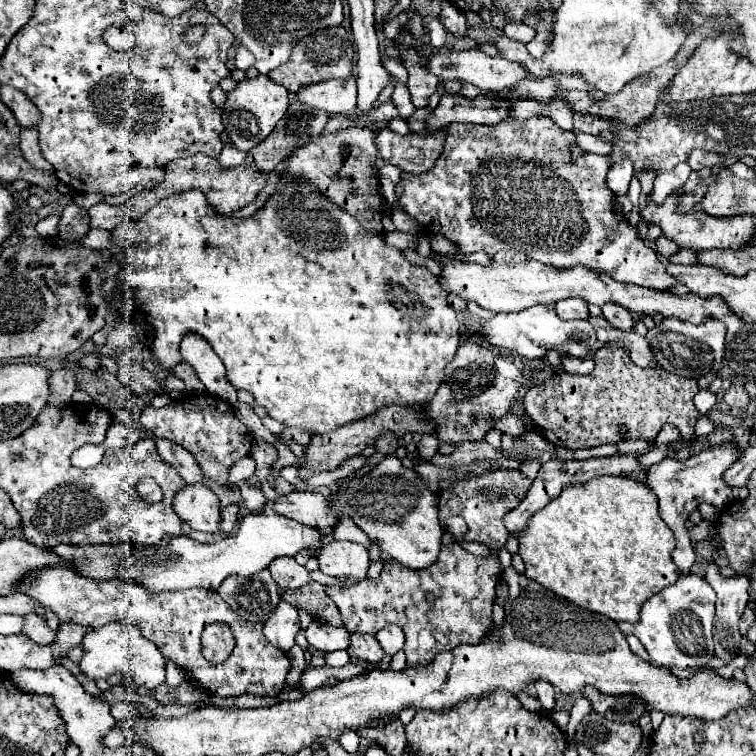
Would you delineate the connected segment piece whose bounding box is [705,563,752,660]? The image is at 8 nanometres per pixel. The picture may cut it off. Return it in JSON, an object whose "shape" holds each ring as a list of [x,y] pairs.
{"shape":[[[716,563],[707,568],[705,578],[718,594],[714,618],[714,652],[716,656],[730,660],[730,656],[734,656],[740,646],[738,620],[748,604],[748,588],[752,578],[746,574],[725,578]]]}

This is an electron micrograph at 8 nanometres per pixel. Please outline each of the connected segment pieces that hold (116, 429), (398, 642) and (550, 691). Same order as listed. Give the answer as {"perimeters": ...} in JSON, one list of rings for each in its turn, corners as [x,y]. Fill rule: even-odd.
{"perimeters":[[[[112,422],[108,432],[106,432],[106,440],[104,440],[104,446],[108,448],[126,448],[126,446],[132,446],[140,440],[138,432],[134,430],[132,424],[120,424],[120,422]]],[[[390,624],[390,626],[384,626],[384,628],[376,634],[376,640],[380,642],[382,650],[384,650],[388,656],[392,656],[392,654],[396,654],[398,650],[402,650],[402,646],[404,646],[404,632],[402,632],[400,626]]],[[[544,680],[536,682],[536,696],[538,696],[538,702],[542,704],[544,710],[548,710],[548,712],[554,710],[554,706],[556,706],[556,702],[554,702],[554,688],[548,682],[544,682]]]]}

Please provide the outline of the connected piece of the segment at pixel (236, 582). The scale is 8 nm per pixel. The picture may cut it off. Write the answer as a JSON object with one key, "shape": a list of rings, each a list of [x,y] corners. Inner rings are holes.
{"shape":[[[268,568],[250,578],[230,576],[216,592],[222,596],[224,602],[230,604],[236,614],[240,614],[240,618],[260,624],[270,618],[274,606],[278,606],[280,602],[280,590],[278,586],[274,586]]]}

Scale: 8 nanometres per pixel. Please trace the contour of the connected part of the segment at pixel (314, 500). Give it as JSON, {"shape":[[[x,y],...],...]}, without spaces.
{"shape":[[[294,490],[286,496],[276,498],[272,510],[276,514],[296,520],[300,524],[318,526],[322,530],[322,534],[332,534],[332,528],[338,522],[336,514],[328,508],[328,504],[320,492]]]}

